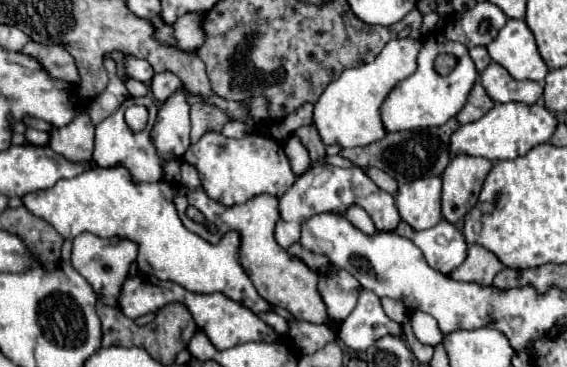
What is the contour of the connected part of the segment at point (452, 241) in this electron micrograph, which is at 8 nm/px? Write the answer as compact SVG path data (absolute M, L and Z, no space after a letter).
M441 219L435 227L425 231L415 231L405 221L401 221L393 233L411 239L423 251L425 261L445 275L459 267L467 257L465 237L455 225L451 225L445 219Z

